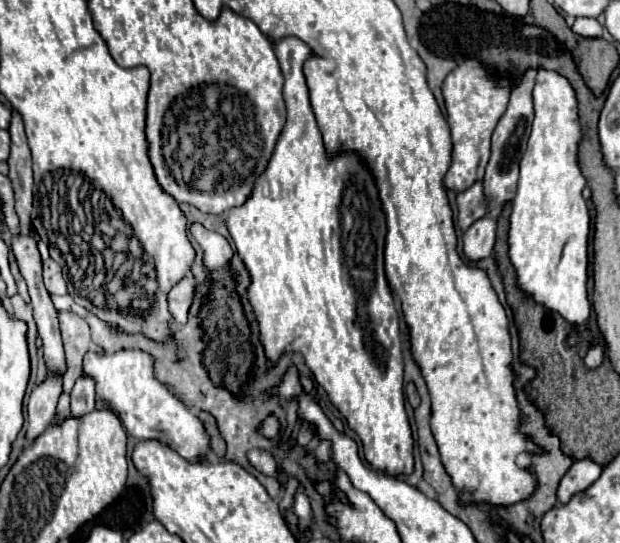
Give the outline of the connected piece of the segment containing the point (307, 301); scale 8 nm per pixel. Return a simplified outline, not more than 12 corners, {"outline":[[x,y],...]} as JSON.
{"outline":[[299,38],[227,228],[269,366],[303,356],[365,460],[415,470],[381,212],[343,230]]}

